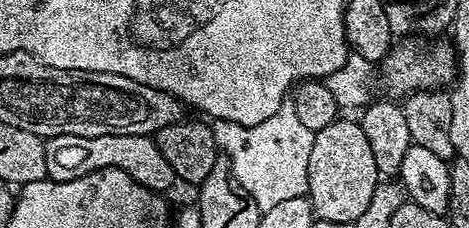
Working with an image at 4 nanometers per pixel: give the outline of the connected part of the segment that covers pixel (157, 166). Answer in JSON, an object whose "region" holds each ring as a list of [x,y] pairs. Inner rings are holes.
{"region":[[[76,134],[51,136],[44,146],[44,162],[47,177],[60,182],[68,182],[72,178],[80,178],[96,170],[119,168],[140,186],[149,188],[155,194],[166,194],[166,191],[176,184],[172,166],[168,166],[164,154],[160,154],[156,142],[150,136],[136,134],[104,134],[100,138],[80,138]]]}

